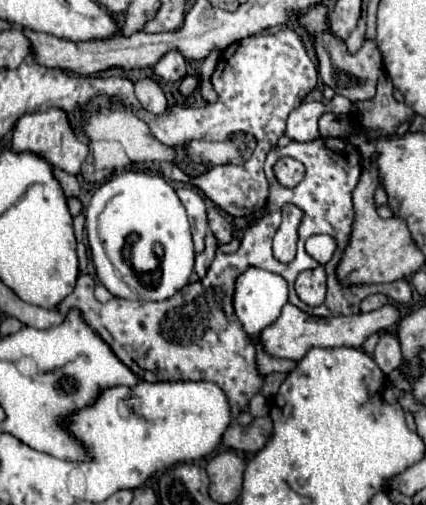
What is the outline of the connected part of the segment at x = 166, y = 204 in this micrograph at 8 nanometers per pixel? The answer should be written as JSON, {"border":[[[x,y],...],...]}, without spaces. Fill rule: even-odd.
{"border":[[[123,170],[95,190],[89,208],[103,208],[97,222],[101,244],[141,300],[171,298],[189,282],[195,256],[191,226],[173,186],[161,174]]]}

